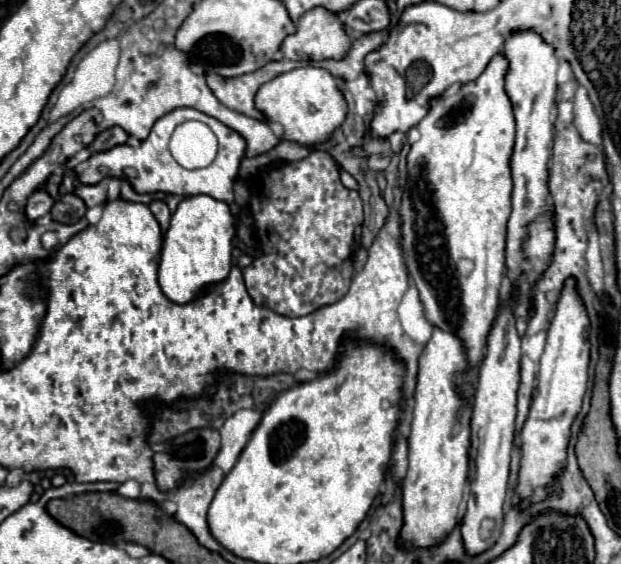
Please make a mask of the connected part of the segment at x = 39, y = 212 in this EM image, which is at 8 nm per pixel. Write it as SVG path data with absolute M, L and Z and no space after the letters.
M35 191L29 199L27 199L27 205L25 205L25 215L29 221L35 221L43 215L47 215L53 207L53 199L49 197L47 191Z

